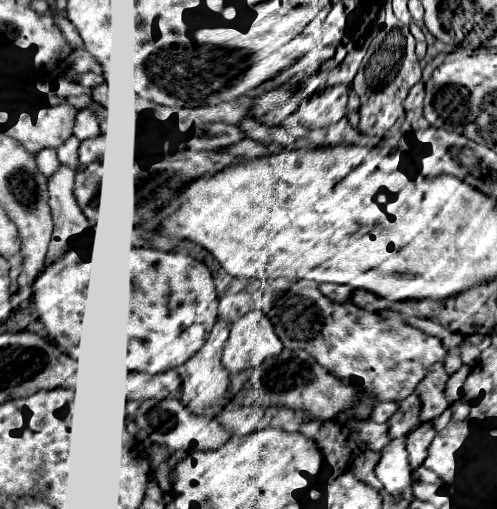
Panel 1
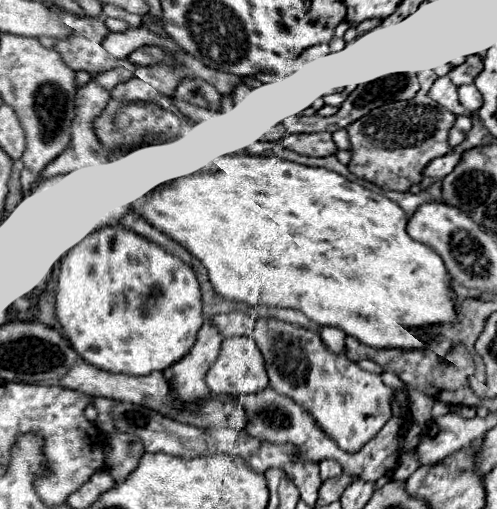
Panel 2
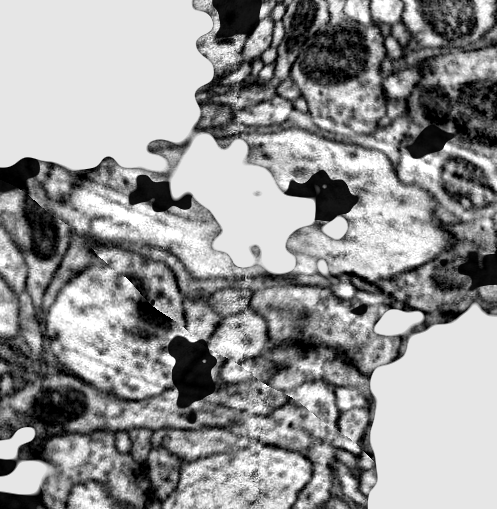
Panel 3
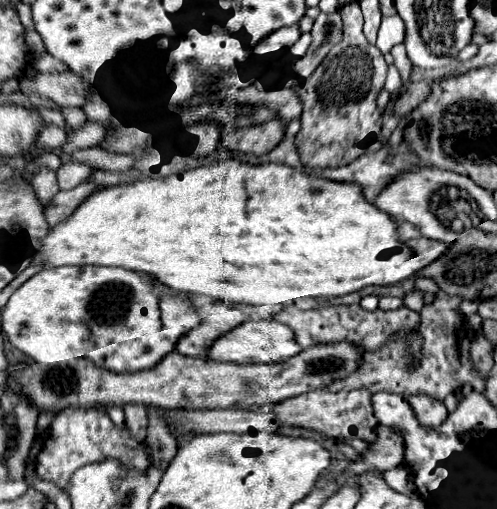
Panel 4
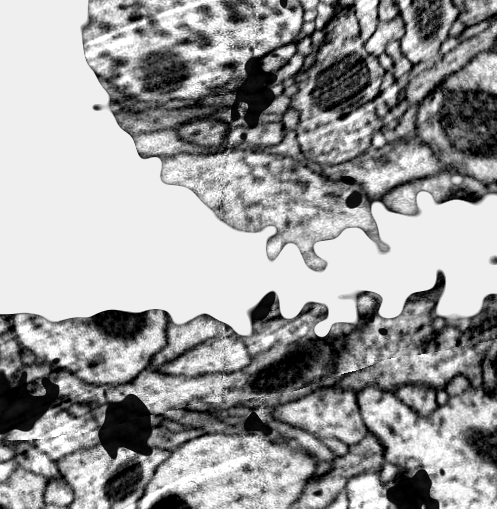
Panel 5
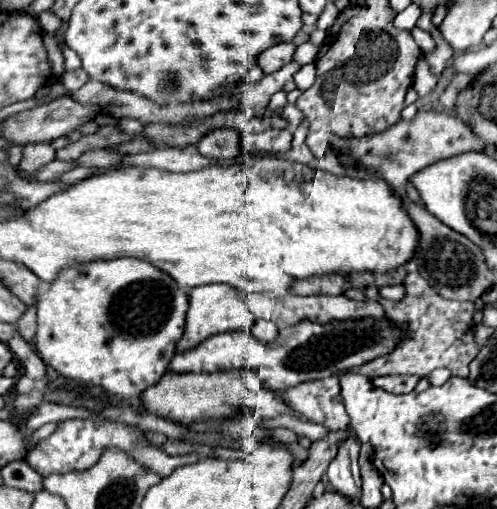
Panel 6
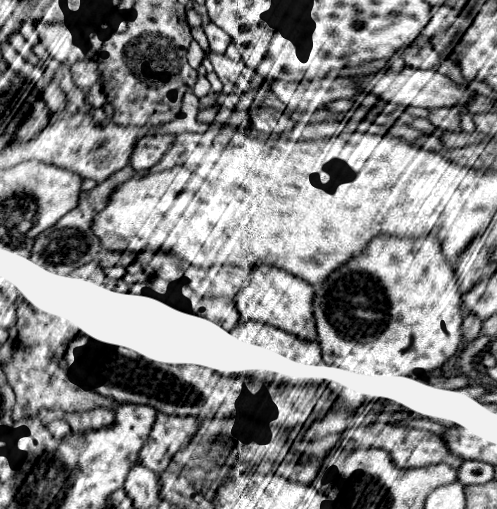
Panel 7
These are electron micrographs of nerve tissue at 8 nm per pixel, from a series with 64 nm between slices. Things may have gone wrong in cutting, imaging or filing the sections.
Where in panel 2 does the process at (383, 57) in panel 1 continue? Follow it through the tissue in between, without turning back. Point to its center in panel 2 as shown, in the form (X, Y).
(396, 140)

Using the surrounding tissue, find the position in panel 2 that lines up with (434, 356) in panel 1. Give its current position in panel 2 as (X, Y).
(387, 414)

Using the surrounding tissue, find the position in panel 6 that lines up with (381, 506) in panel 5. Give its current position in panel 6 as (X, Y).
(356, 485)

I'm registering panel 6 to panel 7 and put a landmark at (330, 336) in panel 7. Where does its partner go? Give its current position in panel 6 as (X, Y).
(165, 335)

